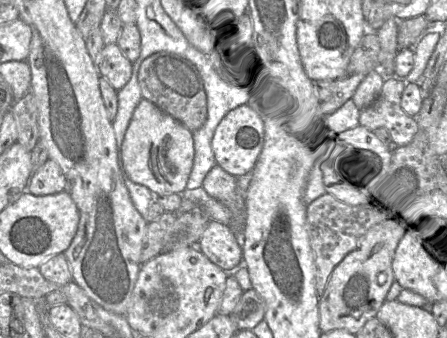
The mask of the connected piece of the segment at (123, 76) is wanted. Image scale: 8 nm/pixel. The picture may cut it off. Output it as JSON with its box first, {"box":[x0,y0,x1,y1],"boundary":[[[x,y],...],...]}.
{"box":[97,43,133,91],"boundary":[[[117,43],[105,45],[102,49],[97,69],[117,91],[131,79],[133,63],[122,53]]]}

